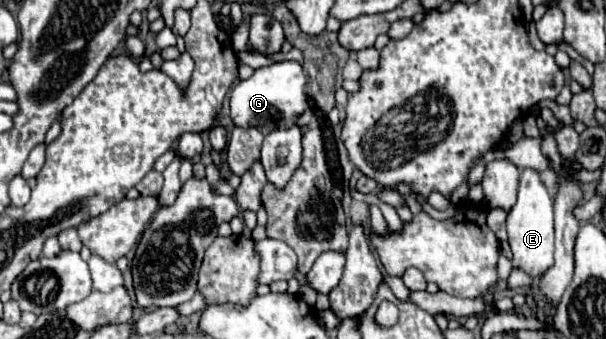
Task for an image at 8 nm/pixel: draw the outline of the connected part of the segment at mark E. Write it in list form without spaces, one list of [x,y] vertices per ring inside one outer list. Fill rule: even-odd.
[[[523,169],[523,173],[521,173],[519,197],[507,215],[507,233],[509,233],[511,251],[513,251],[513,267],[525,271],[529,277],[541,277],[547,269],[553,267],[553,201],[549,197],[545,185],[539,179],[539,173],[535,173],[533,169]]]

